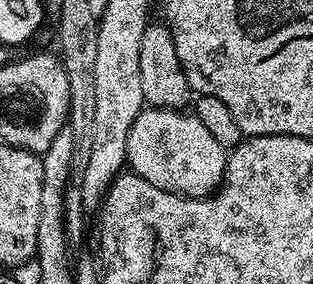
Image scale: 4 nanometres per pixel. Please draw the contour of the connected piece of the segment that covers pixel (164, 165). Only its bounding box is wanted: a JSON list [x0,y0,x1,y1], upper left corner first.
[125,108,227,198]

